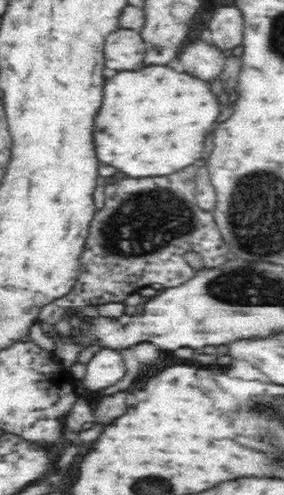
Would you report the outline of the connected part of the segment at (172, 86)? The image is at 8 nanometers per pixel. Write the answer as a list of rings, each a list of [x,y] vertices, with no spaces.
[[[148,66],[140,72],[120,72],[104,86],[104,106],[96,122],[96,146],[102,164],[112,164],[132,178],[176,174],[204,154],[204,142],[222,114],[222,104],[206,80],[168,66]]]

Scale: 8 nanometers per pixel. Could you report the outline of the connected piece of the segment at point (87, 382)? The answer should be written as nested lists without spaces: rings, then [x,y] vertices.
[[[100,349],[86,363],[86,375],[81,382],[87,392],[98,392],[120,382],[126,372],[126,364],[118,351]]]

